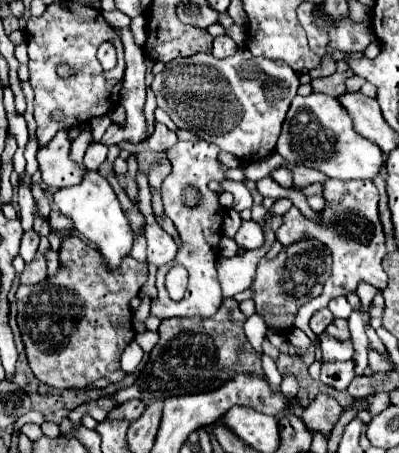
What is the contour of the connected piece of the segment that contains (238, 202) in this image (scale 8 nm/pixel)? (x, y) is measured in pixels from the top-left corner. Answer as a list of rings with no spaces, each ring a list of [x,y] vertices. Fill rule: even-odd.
[[[226,180],[223,183],[212,181],[209,187],[215,191],[228,191],[234,196],[234,210],[241,212],[250,209],[253,205],[253,198],[249,190],[242,182]]]

